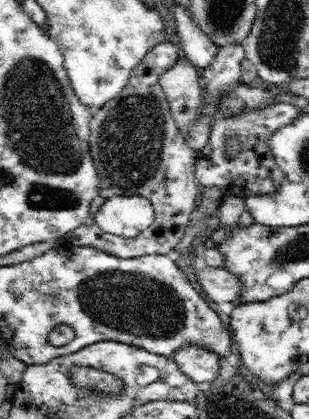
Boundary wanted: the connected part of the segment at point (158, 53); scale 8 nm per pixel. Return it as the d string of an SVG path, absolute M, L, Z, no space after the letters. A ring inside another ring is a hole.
M164 41L154 46L144 59L132 70L130 80L124 90L115 98L103 105L90 121L89 148L94 166L100 174L102 189L98 193L96 200L93 200L89 217L85 223L74 228L66 235L66 241L77 246L92 245L100 251L108 252L110 255L119 258L142 257L152 254L167 254L170 249L174 249L184 235L184 229L189 224L195 214L197 207L196 192L198 191L198 181L195 179L195 159L196 152L183 135L180 135L176 127L173 115L171 114L169 103L160 86L159 79L165 71L168 71L182 56L182 51L178 43ZM114 196L142 196L150 200L155 219L150 227L138 233L134 238L125 238L121 235L112 235L104 232L96 224L96 211L100 205L108 198Z

